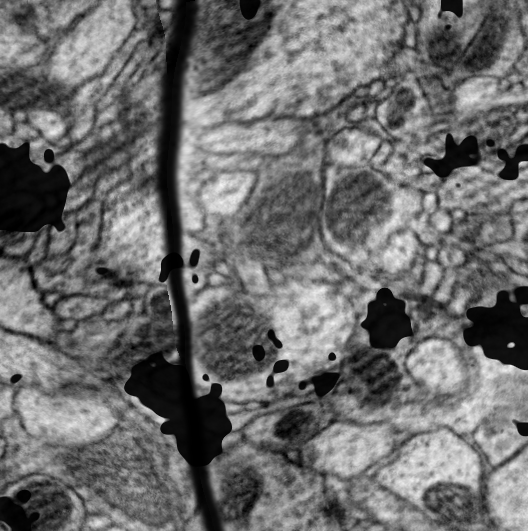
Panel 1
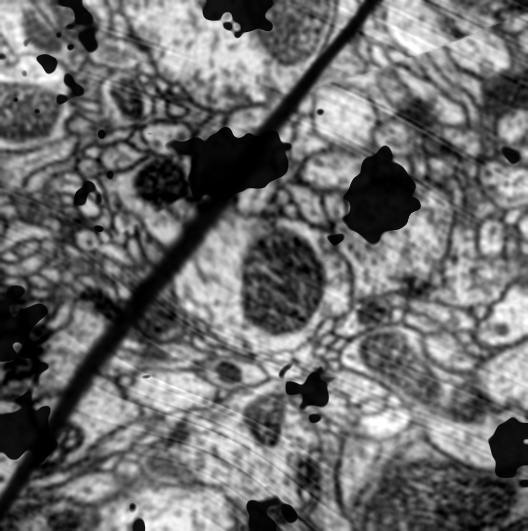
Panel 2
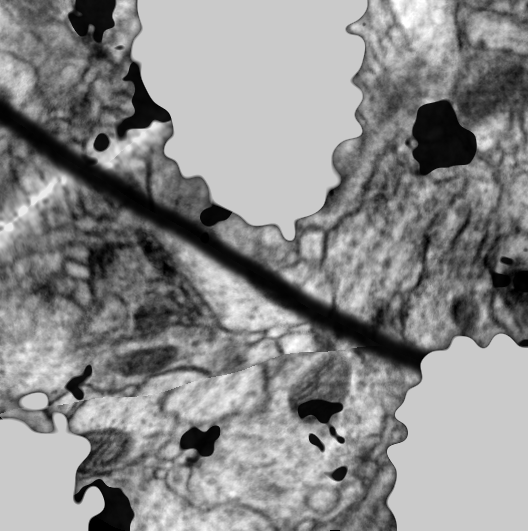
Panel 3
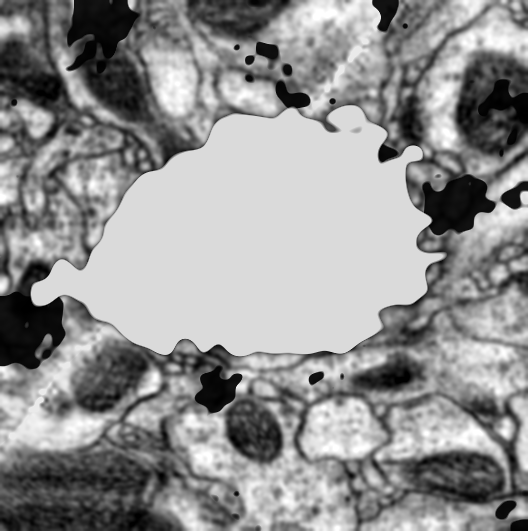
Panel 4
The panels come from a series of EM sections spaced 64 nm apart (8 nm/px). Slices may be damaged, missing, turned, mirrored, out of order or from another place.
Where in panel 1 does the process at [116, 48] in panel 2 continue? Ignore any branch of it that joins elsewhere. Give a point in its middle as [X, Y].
[409, 59]

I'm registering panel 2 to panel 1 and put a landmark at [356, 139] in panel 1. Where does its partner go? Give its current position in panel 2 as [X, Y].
[167, 132]

